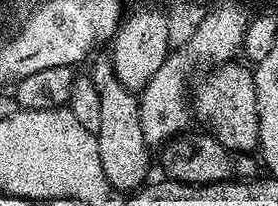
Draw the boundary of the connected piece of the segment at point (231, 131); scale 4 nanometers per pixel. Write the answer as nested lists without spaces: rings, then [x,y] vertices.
[[[230,60],[210,69],[205,78],[191,94],[191,114],[202,122],[204,129],[233,154],[253,154],[261,141],[261,112],[255,100],[254,71],[245,66],[236,66]]]

